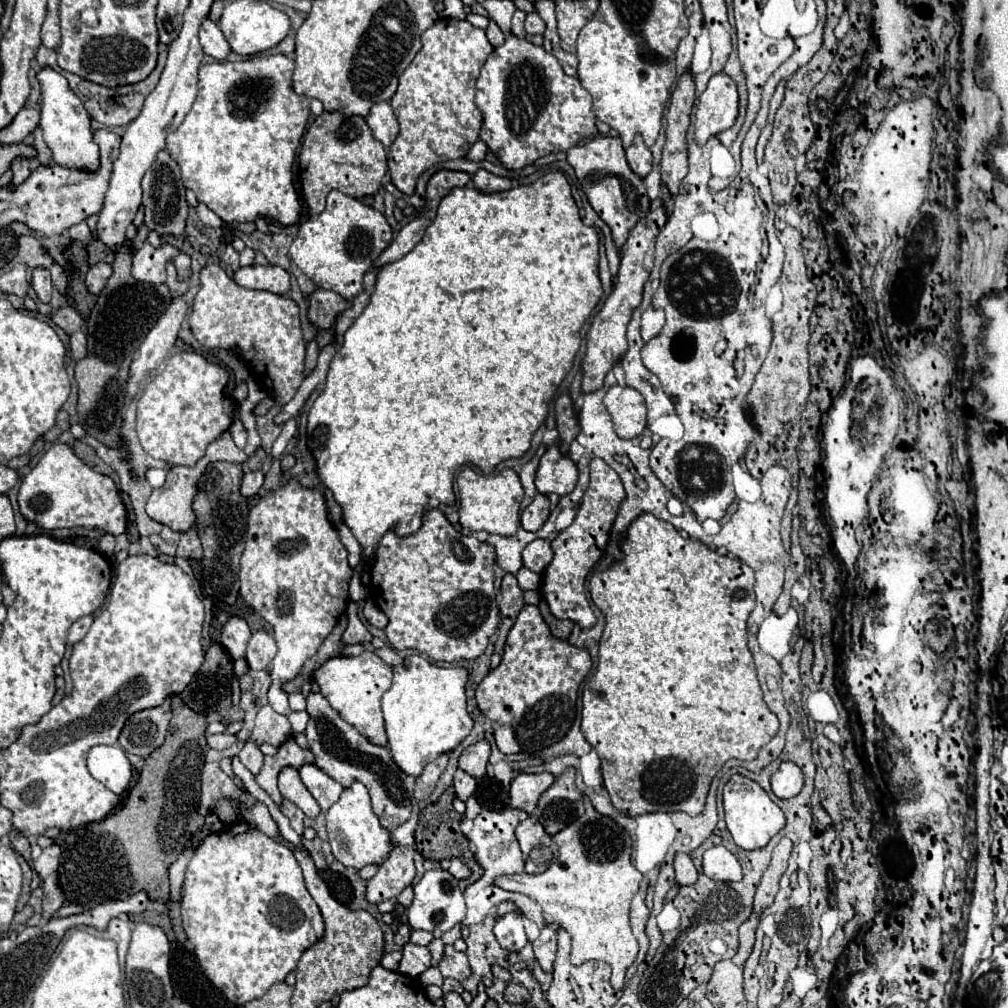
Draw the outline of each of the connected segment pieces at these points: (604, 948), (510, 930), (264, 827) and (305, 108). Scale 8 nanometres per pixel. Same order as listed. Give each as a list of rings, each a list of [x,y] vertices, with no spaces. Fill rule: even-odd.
[[[584,797],[584,815],[578,817],[572,825],[562,829],[552,837],[552,841],[558,845],[558,861],[550,865],[540,875],[528,875],[528,873],[516,873],[516,875],[502,875],[496,879],[496,885],[506,891],[524,893],[530,899],[534,899],[546,913],[550,921],[566,929],[572,937],[572,965],[582,965],[590,959],[606,961],[612,967],[610,983],[614,989],[622,989],[624,985],[624,973],[634,963],[638,953],[638,941],[632,935],[628,913],[630,913],[630,901],[638,891],[638,885],[642,881],[642,873],[632,865],[630,861],[630,849],[632,841],[630,835],[618,827],[612,819],[600,815],[588,797]]]
[[[514,911],[514,913],[508,913],[500,919],[496,919],[496,925],[494,925],[494,935],[498,939],[498,943],[506,949],[506,951],[514,951],[518,953],[526,943],[528,943],[528,937],[524,933],[524,925],[522,925],[522,917]]]
[[[254,803],[250,809],[244,807],[244,809],[240,811],[240,815],[242,815],[242,819],[244,819],[246,823],[250,823],[250,825],[256,827],[256,829],[260,829],[260,831],[266,833],[268,837],[276,839],[276,833],[278,833],[276,829],[278,829],[278,825],[276,825],[274,819],[270,817],[270,813],[268,813],[268,809],[266,809],[264,803]]]
[[[268,55],[268,57],[250,57],[246,61],[214,61],[210,65],[200,65],[200,73],[198,73],[198,95],[196,101],[192,105],[192,109],[188,111],[184,123],[172,131],[166,139],[166,151],[172,155],[172,159],[180,165],[182,171],[182,181],[188,189],[192,189],[196,193],[196,197],[206,203],[224,223],[232,223],[232,221],[256,221],[258,215],[262,217],[270,217],[276,219],[282,225],[292,225],[298,223],[300,213],[302,213],[302,205],[300,205],[300,197],[298,191],[294,187],[294,175],[292,175],[292,163],[296,157],[296,151],[300,147],[300,139],[304,135],[306,129],[306,121],[310,115],[310,99],[304,95],[296,95],[292,91],[292,71],[294,71],[294,61],[286,55]]]

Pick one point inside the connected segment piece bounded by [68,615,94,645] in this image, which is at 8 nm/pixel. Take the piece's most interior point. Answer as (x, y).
(79, 628)

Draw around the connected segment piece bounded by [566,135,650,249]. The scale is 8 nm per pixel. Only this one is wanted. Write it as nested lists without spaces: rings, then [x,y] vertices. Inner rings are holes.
[[[599,136],[586,144],[576,145],[566,151],[566,161],[572,165],[592,209],[612,229],[612,239],[618,249],[624,247],[628,233],[650,211],[650,199],[646,195],[644,181],[628,167],[626,155],[622,155],[620,137]]]

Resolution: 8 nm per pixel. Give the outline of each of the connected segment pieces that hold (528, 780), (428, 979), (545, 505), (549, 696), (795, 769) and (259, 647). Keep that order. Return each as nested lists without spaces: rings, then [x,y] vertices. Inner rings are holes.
[[[520,773],[510,787],[510,807],[526,811],[528,815],[536,809],[540,795],[554,783],[550,773]]]
[[[430,967],[430,969],[426,969],[426,971],[420,975],[420,983],[422,983],[424,987],[428,987],[428,985],[442,985],[442,981],[444,981],[444,977],[442,977],[442,973],[438,971],[438,967]]]
[[[538,493],[534,497],[534,501],[522,511],[520,523],[526,531],[538,531],[544,525],[544,521],[548,519],[548,515],[550,515],[550,499],[548,499],[548,495]]]
[[[524,605],[508,633],[502,663],[476,689],[480,711],[492,721],[494,739],[504,755],[540,753],[558,743],[574,723],[578,687],[592,667],[586,649],[552,637],[536,605]]]
[[[782,761],[776,773],[772,775],[772,791],[780,799],[790,799],[800,793],[804,785],[804,775],[800,767],[792,761]]]
[[[256,631],[248,643],[246,661],[250,669],[268,669],[272,659],[276,657],[276,641],[266,631]]]

